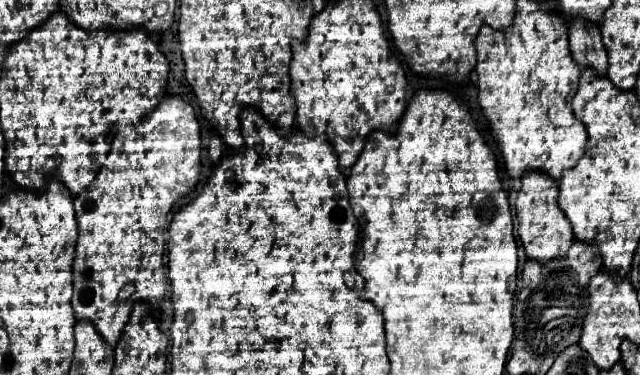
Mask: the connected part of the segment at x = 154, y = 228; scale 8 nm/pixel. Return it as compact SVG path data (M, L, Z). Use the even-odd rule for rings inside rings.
M164 96L158 108L140 124L122 128L112 142L112 150L104 160L104 168L98 172L86 192L74 198L74 210L78 220L78 242L74 258L74 296L72 308L78 322L86 320L96 326L98 334L116 348L120 334L132 314L132 304L148 302L152 312L158 312L160 302L166 298L166 270L162 256L164 232L168 218L180 198L188 196L200 180L200 124L190 104L176 96ZM132 286L132 294L122 298L122 288Z

